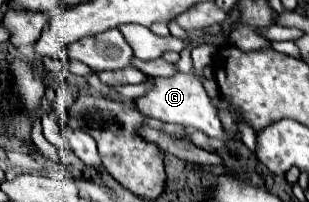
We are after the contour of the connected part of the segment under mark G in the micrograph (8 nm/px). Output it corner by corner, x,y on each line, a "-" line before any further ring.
176,73
174,77
152,77
152,89
148,89
142,97
134,99
134,107
148,119
156,119
162,123
178,123
186,129
198,129
208,137
224,137
222,123
218,119
218,111
210,97
206,95
202,83
194,75

